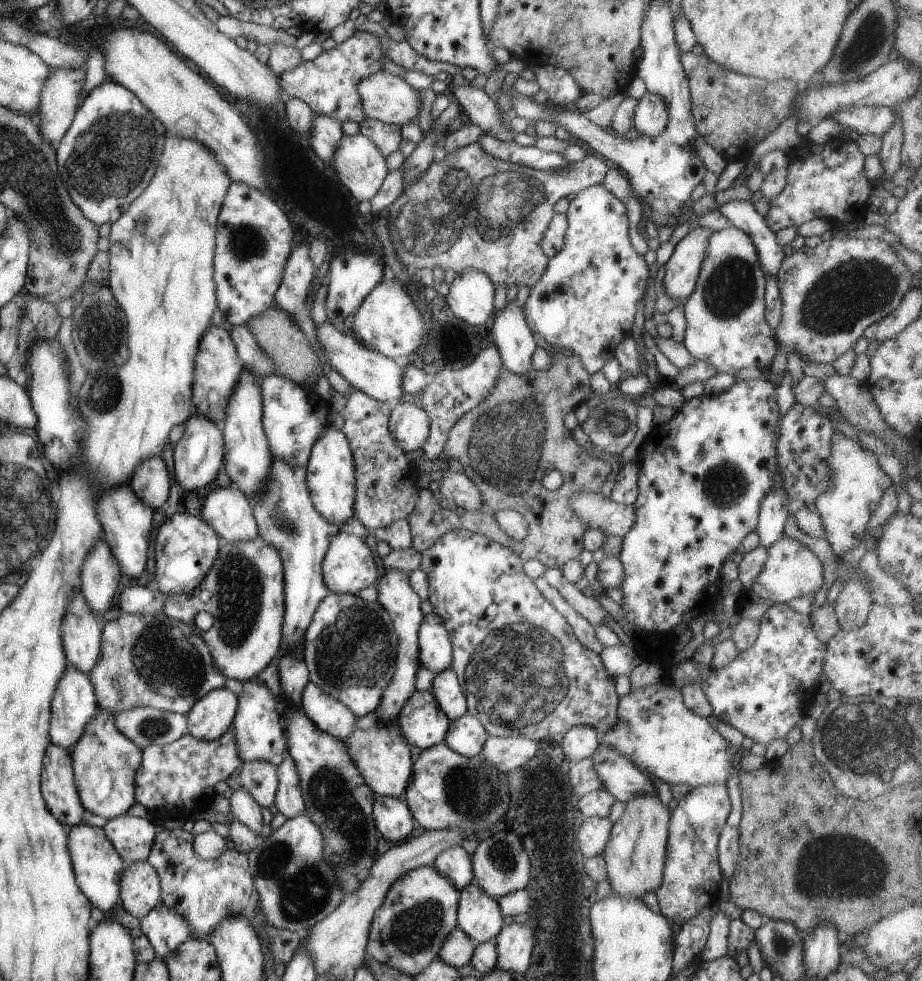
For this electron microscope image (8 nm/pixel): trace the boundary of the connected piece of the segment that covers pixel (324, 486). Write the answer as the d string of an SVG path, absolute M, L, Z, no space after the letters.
M334 425L324 428L324 432L314 440L314 446L310 450L310 458L305 466L307 470L307 484L309 488L310 500L314 508L330 524L342 526L354 517L354 488L355 488L355 466L350 442L346 434Z

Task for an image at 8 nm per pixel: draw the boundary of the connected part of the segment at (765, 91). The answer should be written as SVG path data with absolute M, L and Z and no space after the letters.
M692 51L682 53L681 63L688 79L691 94L691 111L698 134L729 163L750 158L752 149L769 134L772 134L782 121L787 118L793 107L794 99L801 85L788 79L769 81L756 77L747 77L720 66L706 53L694 54Z

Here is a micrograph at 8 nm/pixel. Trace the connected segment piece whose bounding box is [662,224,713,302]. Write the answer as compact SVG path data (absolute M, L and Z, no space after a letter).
M695 224L690 232L677 242L673 254L665 263L665 276L662 280L663 288L670 299L684 302L692 294L712 233L705 225Z

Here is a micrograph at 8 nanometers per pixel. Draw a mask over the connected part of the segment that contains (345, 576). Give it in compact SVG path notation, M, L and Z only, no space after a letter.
M340 531L330 540L330 546L322 563L324 582L330 593L358 595L360 590L376 582L379 575L376 558L364 542L364 538L344 531Z

